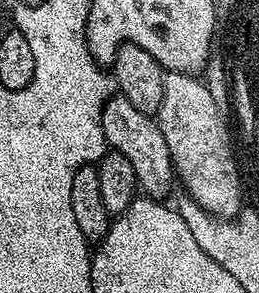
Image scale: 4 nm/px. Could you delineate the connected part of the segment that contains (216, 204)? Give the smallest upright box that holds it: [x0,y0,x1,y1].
[155,72,243,219]

